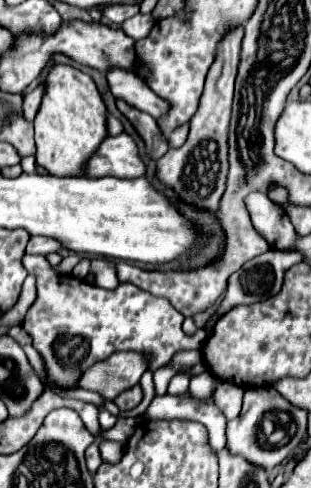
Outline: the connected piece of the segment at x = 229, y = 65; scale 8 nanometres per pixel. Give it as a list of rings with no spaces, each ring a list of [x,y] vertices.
[[[238,25],[230,29],[218,43],[216,59],[208,71],[206,87],[200,99],[196,115],[190,119],[190,135],[180,149],[170,149],[158,159],[158,177],[170,185],[184,203],[192,203],[200,209],[216,211],[226,189],[228,177],[228,123],[234,97],[236,67],[240,61],[240,43],[244,29]]]

